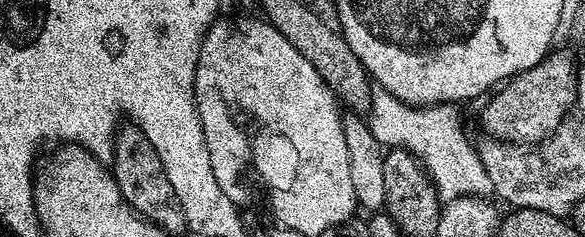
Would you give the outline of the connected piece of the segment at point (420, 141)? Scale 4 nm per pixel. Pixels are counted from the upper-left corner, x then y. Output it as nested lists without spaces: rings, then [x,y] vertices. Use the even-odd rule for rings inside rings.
[[[379,88],[371,95],[369,125],[373,136],[384,147],[407,150],[418,158],[436,186],[440,201],[490,195],[493,192],[492,181],[481,164],[474,143],[469,142],[462,126],[442,110],[444,109],[408,106],[393,96],[390,89]]]

